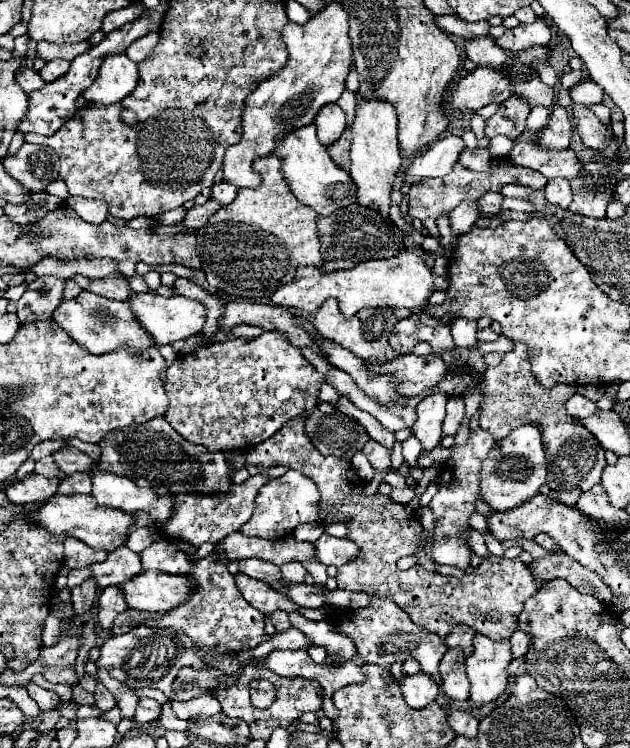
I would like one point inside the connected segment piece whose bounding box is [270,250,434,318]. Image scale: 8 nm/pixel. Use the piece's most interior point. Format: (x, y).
(404, 281)

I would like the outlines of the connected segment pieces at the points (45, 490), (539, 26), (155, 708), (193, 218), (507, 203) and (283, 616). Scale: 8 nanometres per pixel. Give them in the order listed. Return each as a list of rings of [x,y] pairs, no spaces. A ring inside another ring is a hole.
[[[30,474],[22,480],[16,480],[14,484],[10,482],[6,486],[6,496],[12,504],[34,504],[40,500],[46,500],[56,494],[60,480],[56,478],[44,478],[40,474]]]
[[[538,18],[534,24],[520,24],[512,30],[506,30],[496,44],[506,52],[520,52],[530,46],[546,46],[550,42],[550,26],[544,18]]]
[[[140,698],[138,708],[136,708],[136,716],[134,716],[134,720],[136,720],[136,722],[140,722],[140,724],[152,722],[152,720],[156,720],[156,718],[160,716],[160,710],[162,710],[160,702],[150,700],[150,698]]]
[[[210,198],[204,206],[194,206],[192,210],[186,212],[186,218],[184,218],[184,226],[186,228],[202,228],[206,224],[206,220],[220,208],[220,202]]]
[[[505,197],[502,202],[502,208],[505,210],[516,210],[531,213],[535,210],[532,203],[523,199]]]
[[[282,610],[272,612],[272,614],[270,614],[270,618],[272,618],[272,624],[274,624],[276,632],[284,632],[284,630],[288,630],[288,628],[292,626],[292,624],[290,624],[290,620],[288,620],[288,614],[286,614],[286,612],[282,612]]]

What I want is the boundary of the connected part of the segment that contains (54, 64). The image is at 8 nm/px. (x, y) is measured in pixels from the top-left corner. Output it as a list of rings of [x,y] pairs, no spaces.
[[[52,60],[52,62],[46,62],[44,68],[40,70],[40,76],[44,82],[54,82],[56,78],[64,76],[70,68],[70,62],[68,60]]]

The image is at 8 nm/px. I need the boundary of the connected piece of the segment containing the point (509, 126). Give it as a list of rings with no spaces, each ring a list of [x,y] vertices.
[[[510,96],[498,108],[498,112],[486,122],[486,136],[494,138],[504,134],[512,140],[518,140],[526,128],[526,118],[530,114],[530,106],[520,96]]]

